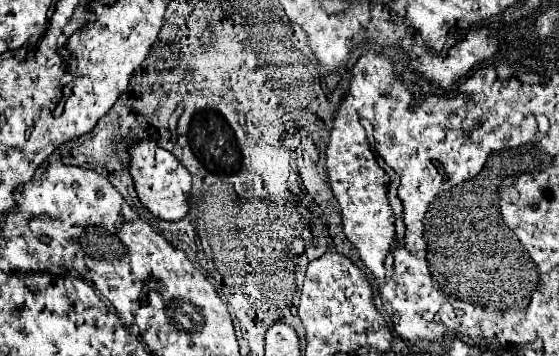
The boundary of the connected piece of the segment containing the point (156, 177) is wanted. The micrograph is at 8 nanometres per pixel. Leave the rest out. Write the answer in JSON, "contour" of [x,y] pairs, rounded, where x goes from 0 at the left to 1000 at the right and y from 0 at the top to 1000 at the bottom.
{"contour":[[[258,390],[240,402],[233,419],[233,492],[240,503],[240,531],[250,570],[268,587],[283,615],[322,621],[336,598],[336,553],[343,525],[343,497],[336,475],[297,419],[290,419],[275,390]]]}

